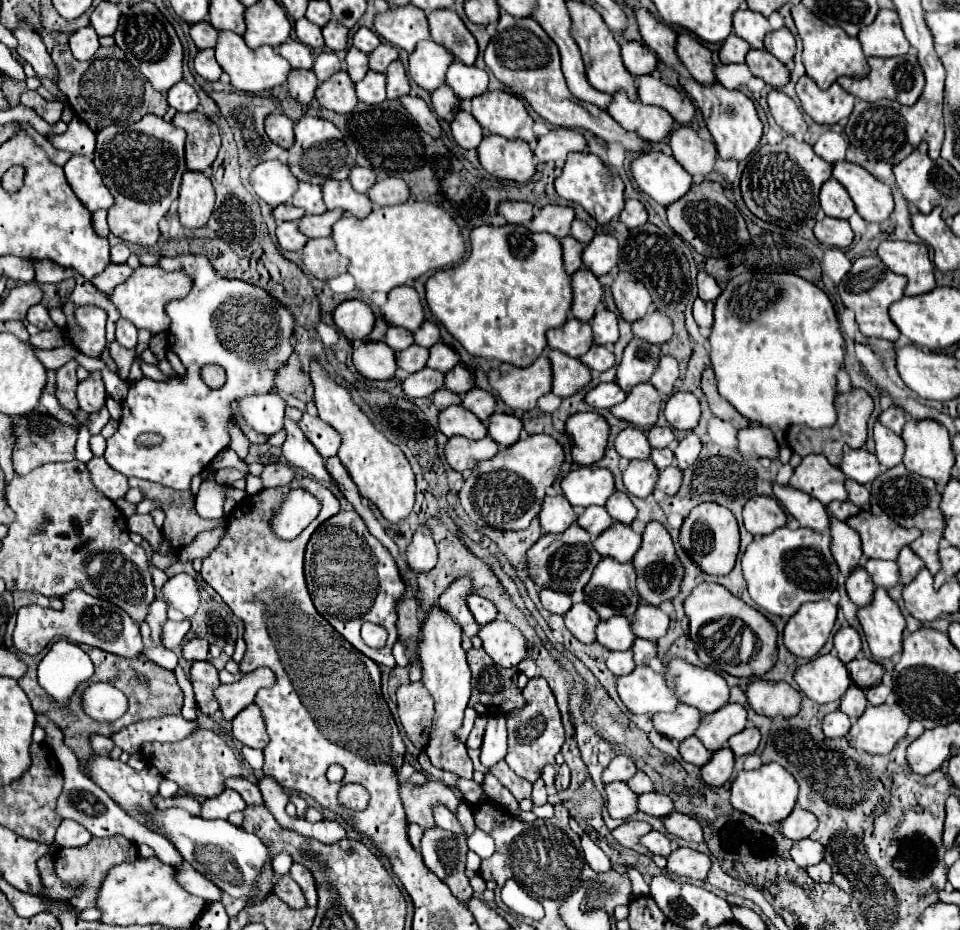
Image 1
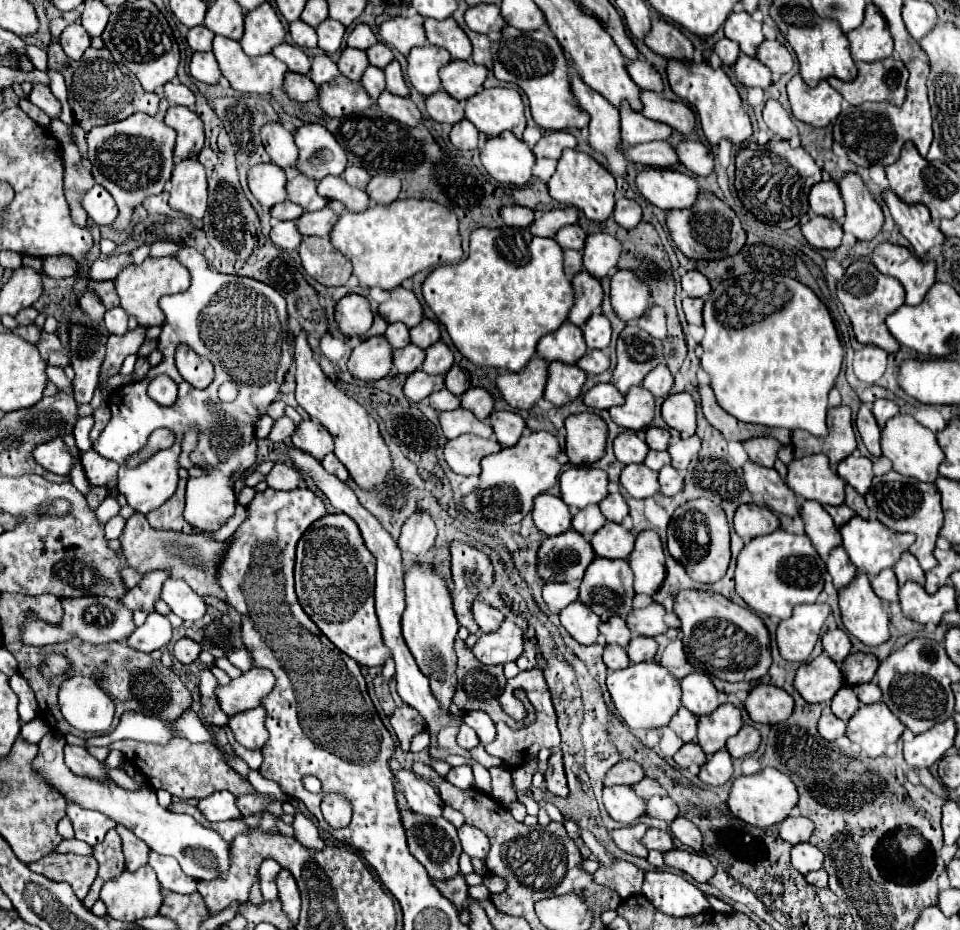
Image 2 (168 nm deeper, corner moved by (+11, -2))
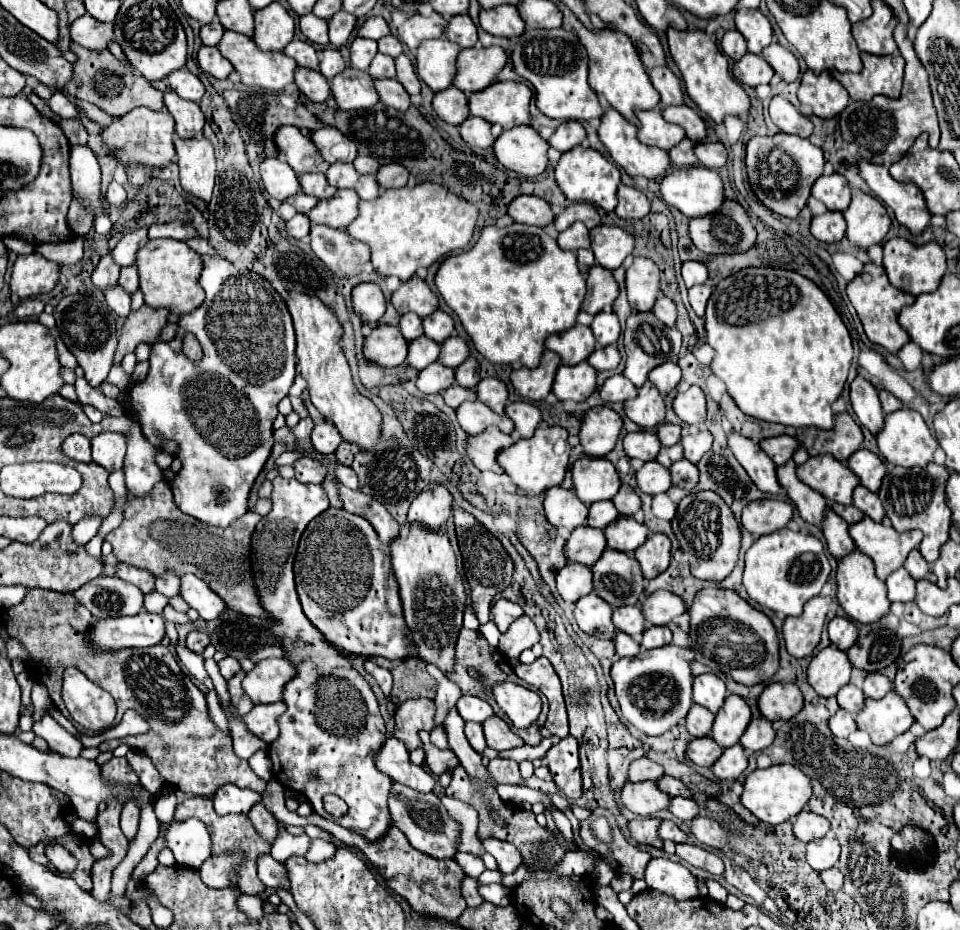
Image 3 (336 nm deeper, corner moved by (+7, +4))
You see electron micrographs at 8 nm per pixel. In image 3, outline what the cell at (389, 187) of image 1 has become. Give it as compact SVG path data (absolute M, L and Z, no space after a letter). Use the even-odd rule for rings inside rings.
M399 163L383 165L377 171L377 183L381 189L401 189L407 185L407 177L409 177L409 171Z

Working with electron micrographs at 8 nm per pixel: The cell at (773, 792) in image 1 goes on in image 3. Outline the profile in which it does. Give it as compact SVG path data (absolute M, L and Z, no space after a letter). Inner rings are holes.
M771 765L769 769L755 769L753 773L747 775L743 783L741 803L759 821L765 821L769 825L779 825L795 817L807 805L809 797L811 797L811 783L807 775L797 771L797 767L793 765Z

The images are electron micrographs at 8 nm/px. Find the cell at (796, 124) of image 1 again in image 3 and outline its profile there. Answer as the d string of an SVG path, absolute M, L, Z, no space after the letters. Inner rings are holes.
M773 97L771 99L771 103L769 103L769 117L783 133L793 133L793 135L799 135L799 137L809 137L811 131L813 131L813 123L805 115L801 115L783 97Z

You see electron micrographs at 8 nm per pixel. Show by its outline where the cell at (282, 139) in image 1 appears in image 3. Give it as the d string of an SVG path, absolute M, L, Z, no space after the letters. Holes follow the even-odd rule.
M283 125L275 133L275 145L279 147L281 157L293 167L297 175L319 171L323 167L323 159L313 145L313 141L293 125Z

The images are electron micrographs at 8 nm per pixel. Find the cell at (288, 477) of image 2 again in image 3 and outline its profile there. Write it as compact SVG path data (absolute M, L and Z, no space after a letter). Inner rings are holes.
M311 457L297 459L293 463L293 469L295 469L295 479L301 483L321 483L325 479L325 473L327 473L327 469Z

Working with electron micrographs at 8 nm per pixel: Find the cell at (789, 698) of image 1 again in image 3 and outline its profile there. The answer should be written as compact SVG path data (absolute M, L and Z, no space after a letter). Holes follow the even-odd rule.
M769 683L757 699L765 719L791 719L803 707L803 695L795 683Z

